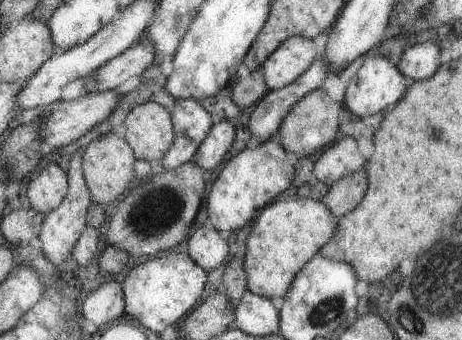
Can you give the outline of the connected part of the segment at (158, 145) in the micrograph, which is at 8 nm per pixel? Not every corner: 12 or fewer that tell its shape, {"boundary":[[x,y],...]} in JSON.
{"boundary":[[137,105],[123,119],[134,182],[151,176],[175,137],[170,113]]}

